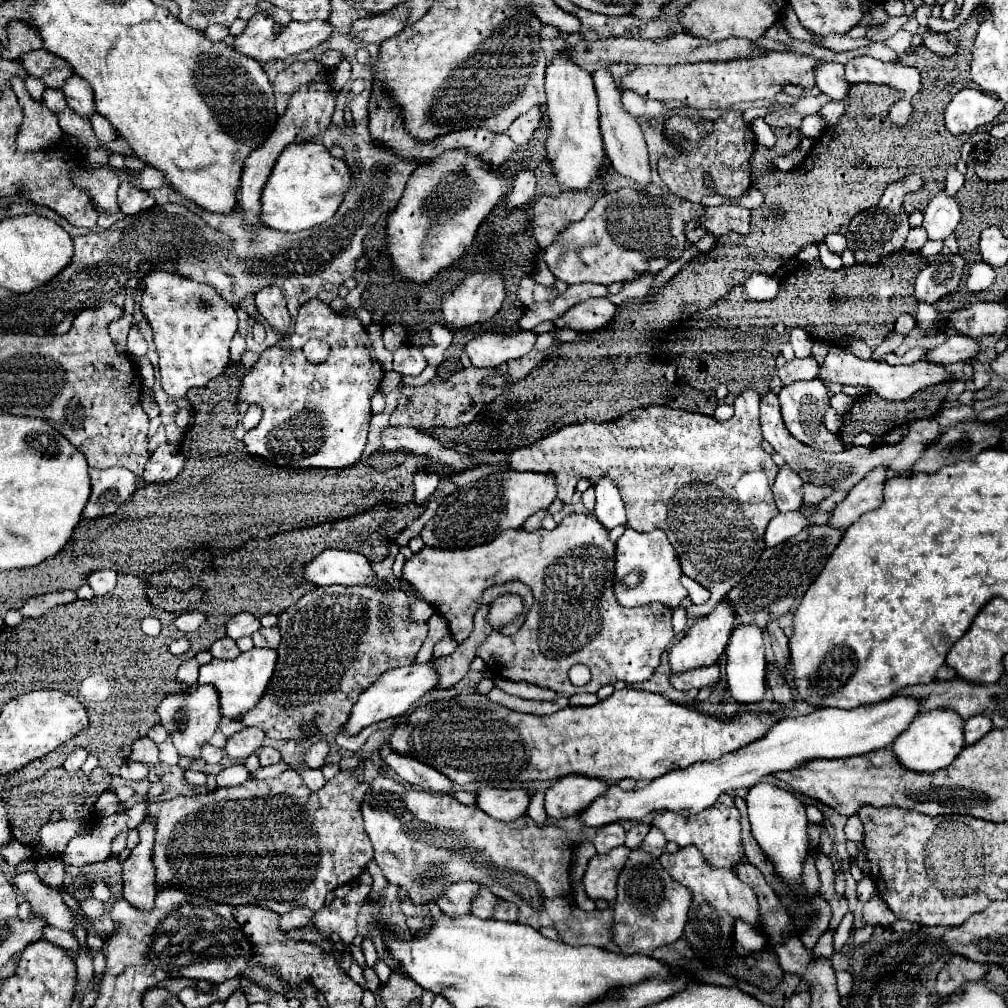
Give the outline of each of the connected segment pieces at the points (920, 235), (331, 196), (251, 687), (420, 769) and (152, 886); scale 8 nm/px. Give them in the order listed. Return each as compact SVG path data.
M920 227L920 229L910 229L904 247L906 247L908 251L920 251L926 241L928 241L928 235L926 235L926 229L924 229L924 227Z
M292 143L280 153L264 185L264 193L260 195L260 221L276 231L302 231L320 225L336 213L352 181L354 175L346 163L334 159L322 143Z
M252 649L248 653L240 653L234 661L224 661L224 659L212 659L210 663L200 667L198 683L212 685L218 691L220 697L220 713L224 717L236 719L248 709L252 709L258 699L264 695L268 681L272 679L276 665L276 651L274 649Z
M382 743L380 757L386 761L388 767L392 767L410 785L416 785L420 789L438 791L438 793L450 793L452 781L448 781L448 777L444 777L440 771L432 769L430 765L416 761L414 757L402 757L400 753L392 751L392 747L388 743Z
M148 817L148 821L142 821L138 825L138 831L140 831L140 843L122 863L124 899L138 909L150 911L154 907L154 895L156 895L156 869L152 865L156 827Z

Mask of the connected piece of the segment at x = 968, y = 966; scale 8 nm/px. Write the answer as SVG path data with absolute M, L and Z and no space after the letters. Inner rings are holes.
M952 955L948 959L948 963L944 965L944 969L938 973L936 991L942 997L946 997L946 995L954 993L956 989L960 989L962 985L966 985L970 981L984 979L984 975L988 973L988 969L990 969L988 963L976 963L976 961L970 961L966 957Z

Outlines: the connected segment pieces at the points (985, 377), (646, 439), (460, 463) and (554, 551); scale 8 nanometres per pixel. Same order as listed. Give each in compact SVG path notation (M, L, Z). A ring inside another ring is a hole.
M974 361L972 367L974 367L974 385L980 391L990 383L990 375L988 375L988 371L984 369L984 365L980 361Z
M744 389L734 401L736 415L728 421L716 421L714 417L674 409L668 405L642 407L628 411L626 415L608 423L586 421L566 425L544 439L514 449L508 459L510 467L516 471L554 473L558 499L562 499L562 503L570 503L580 477L586 477L592 483L596 483L602 475L610 477L626 503L628 525L640 533L664 529L680 557L684 575L696 579L712 593L710 601L688 609L688 617L696 619L704 617L704 613L710 613L718 601L722 601L726 593L752 571L760 559L760 553L766 549L766 525L778 515L772 497L778 465L760 447L762 431L758 423L758 401L760 395L754 389Z
M386 427L382 429L382 447L384 449L408 449L412 453L418 455L430 455L432 459L438 461L446 461L452 467L466 467L468 457L458 453L458 451L448 451L442 449L438 441L434 441L432 437L428 439L424 433L420 433L418 429L400 429L400 427Z
M570 513L564 521L552 529L538 529L534 533L524 529L504 531L490 543L468 547L468 549L430 549L424 547L420 553L414 553L404 561L402 579L412 583L418 591L422 591L424 599L442 613L450 623L450 633L462 643L470 635L470 627L474 623L474 614L481 605L482 593L490 585L502 585L508 581L522 581L534 591L534 609L528 613L524 625L518 633L504 637L500 632L492 635L478 647L478 657L486 663L488 671L496 677L510 681L528 681L538 687L554 689L562 695L576 693L596 693L604 685L612 685L616 681L640 683L652 677L656 667L662 661L664 651L668 649L674 631L672 631L672 609L660 603L626 609L616 601L614 595L614 563L616 563L616 545L608 539L608 529L600 525L596 515ZM576 663L584 663L592 671L592 679L584 687L574 687L568 679L568 669Z

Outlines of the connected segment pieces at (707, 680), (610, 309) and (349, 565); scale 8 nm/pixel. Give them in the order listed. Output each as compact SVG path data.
M718 665L712 667L700 667L700 669L690 669L678 675L670 675L670 685L680 691L690 691L690 689L702 689L702 687L716 687L720 679L720 669Z
M602 297L602 299L588 299L574 305L564 315L556 317L552 323L554 327L562 327L562 329L594 331L604 327L614 315L616 315L616 305L610 303L606 297Z
M326 549L320 555L316 555L312 561L308 561L304 565L304 577L302 583L312 583L312 585L372 585L372 587L380 587L384 585L384 589L390 589L390 585L386 581L376 579L376 573L370 567L370 561L360 555L360 553L352 553L352 551L340 551L340 549Z

